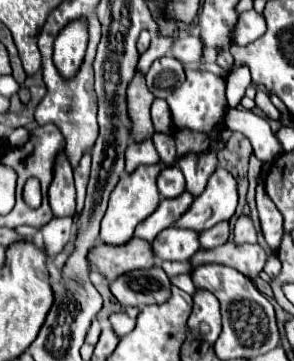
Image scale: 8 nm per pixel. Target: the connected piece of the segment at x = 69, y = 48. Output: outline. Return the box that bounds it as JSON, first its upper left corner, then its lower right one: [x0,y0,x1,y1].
[53,18,89,80]

